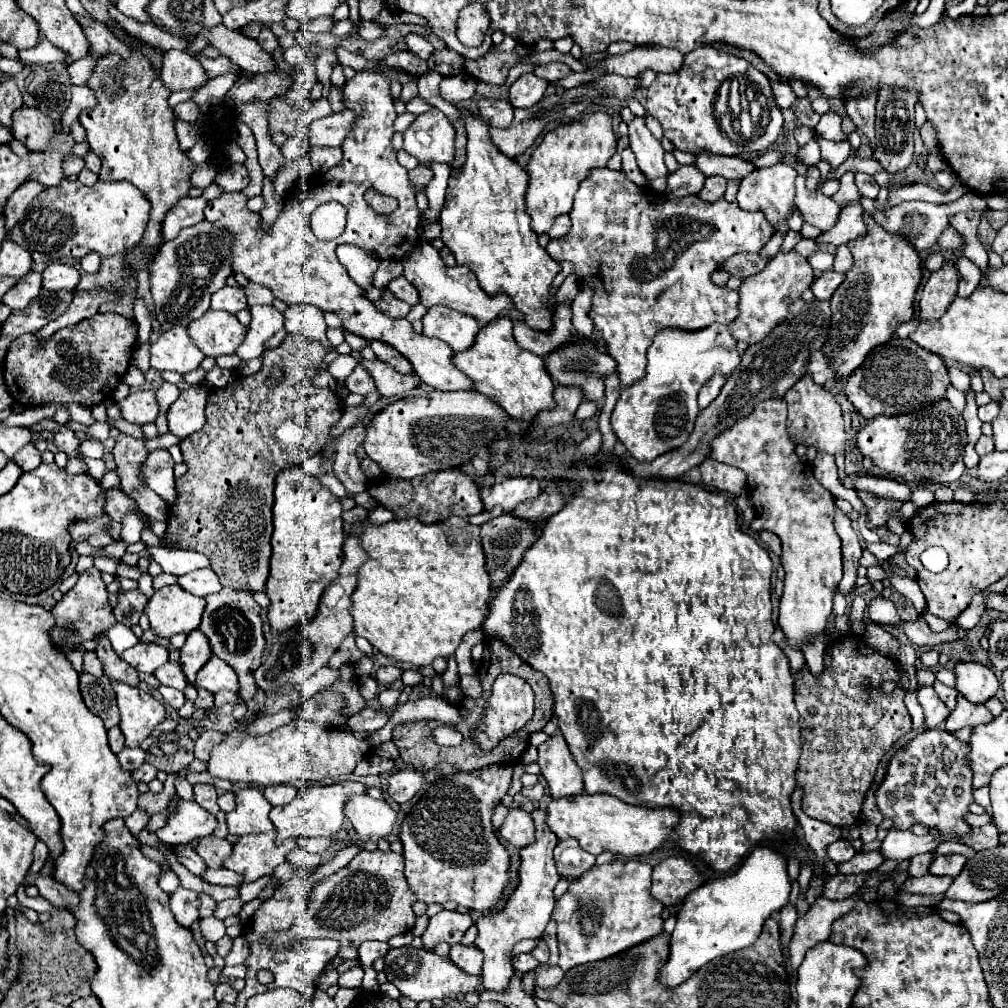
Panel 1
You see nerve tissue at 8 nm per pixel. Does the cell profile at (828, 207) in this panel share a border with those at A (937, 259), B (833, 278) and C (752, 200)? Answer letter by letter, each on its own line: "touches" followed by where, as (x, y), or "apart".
A: apart
B: apart
C: touches (795, 190)

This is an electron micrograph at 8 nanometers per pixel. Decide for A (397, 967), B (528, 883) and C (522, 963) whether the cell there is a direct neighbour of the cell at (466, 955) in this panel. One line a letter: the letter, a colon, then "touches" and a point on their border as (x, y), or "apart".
A: touches (461, 968)
B: touches (482, 957)
C: apart

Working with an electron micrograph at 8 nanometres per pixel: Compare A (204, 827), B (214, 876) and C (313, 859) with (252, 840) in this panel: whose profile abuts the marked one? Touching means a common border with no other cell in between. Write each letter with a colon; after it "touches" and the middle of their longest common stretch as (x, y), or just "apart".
A: apart
B: touches (235, 872)
C: touches (289, 852)

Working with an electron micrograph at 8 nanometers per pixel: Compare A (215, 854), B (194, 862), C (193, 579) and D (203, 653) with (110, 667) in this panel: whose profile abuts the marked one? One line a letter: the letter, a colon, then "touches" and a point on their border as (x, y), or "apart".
A: apart
B: apart
C: apart
D: apart

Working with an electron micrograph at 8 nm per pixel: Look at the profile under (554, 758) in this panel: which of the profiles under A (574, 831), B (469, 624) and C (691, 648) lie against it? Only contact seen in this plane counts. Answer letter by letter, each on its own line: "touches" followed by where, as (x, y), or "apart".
A: touches (567, 798)
B: apart
C: touches (573, 758)

